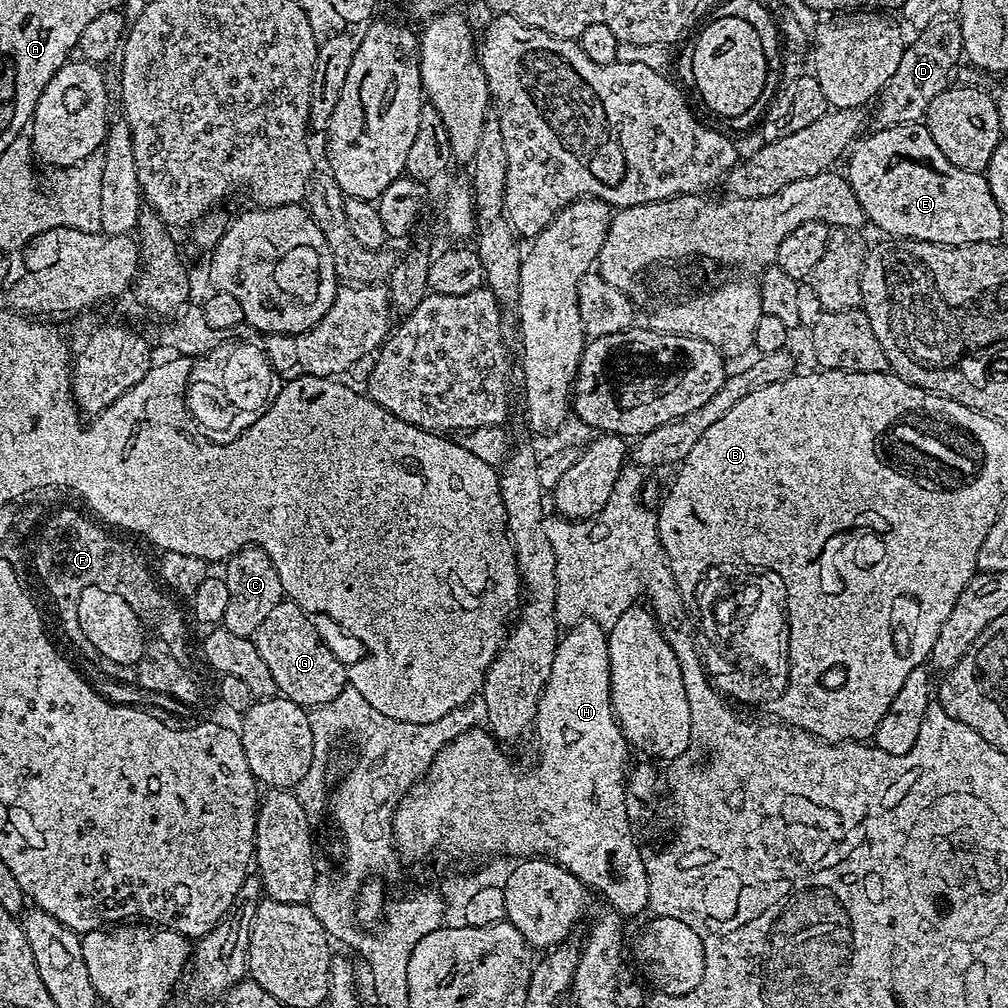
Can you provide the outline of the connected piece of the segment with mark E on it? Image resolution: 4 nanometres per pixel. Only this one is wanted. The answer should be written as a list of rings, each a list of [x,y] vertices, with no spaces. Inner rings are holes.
[[[923,123],[894,125],[873,131],[872,134],[865,135],[851,149],[846,171],[847,182],[854,190],[869,225],[877,224],[882,231],[888,232],[884,234],[892,238],[935,244],[996,242],[1003,237],[1000,235],[1004,232],[1006,218],[1002,210],[998,210],[994,194],[990,194],[987,175],[958,170],[958,166],[954,166],[954,162],[950,162],[950,158],[938,150],[934,138],[930,138],[930,130]]]

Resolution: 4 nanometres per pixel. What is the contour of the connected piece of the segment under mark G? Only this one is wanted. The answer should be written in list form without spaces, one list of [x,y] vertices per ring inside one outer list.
[[[285,598],[278,606],[274,606],[274,610],[270,610],[254,637],[258,654],[262,654],[270,674],[274,674],[277,693],[290,702],[302,705],[306,710],[338,698],[338,694],[342,694],[348,684],[346,664],[328,649],[327,642],[320,637],[312,620],[309,613]]]

